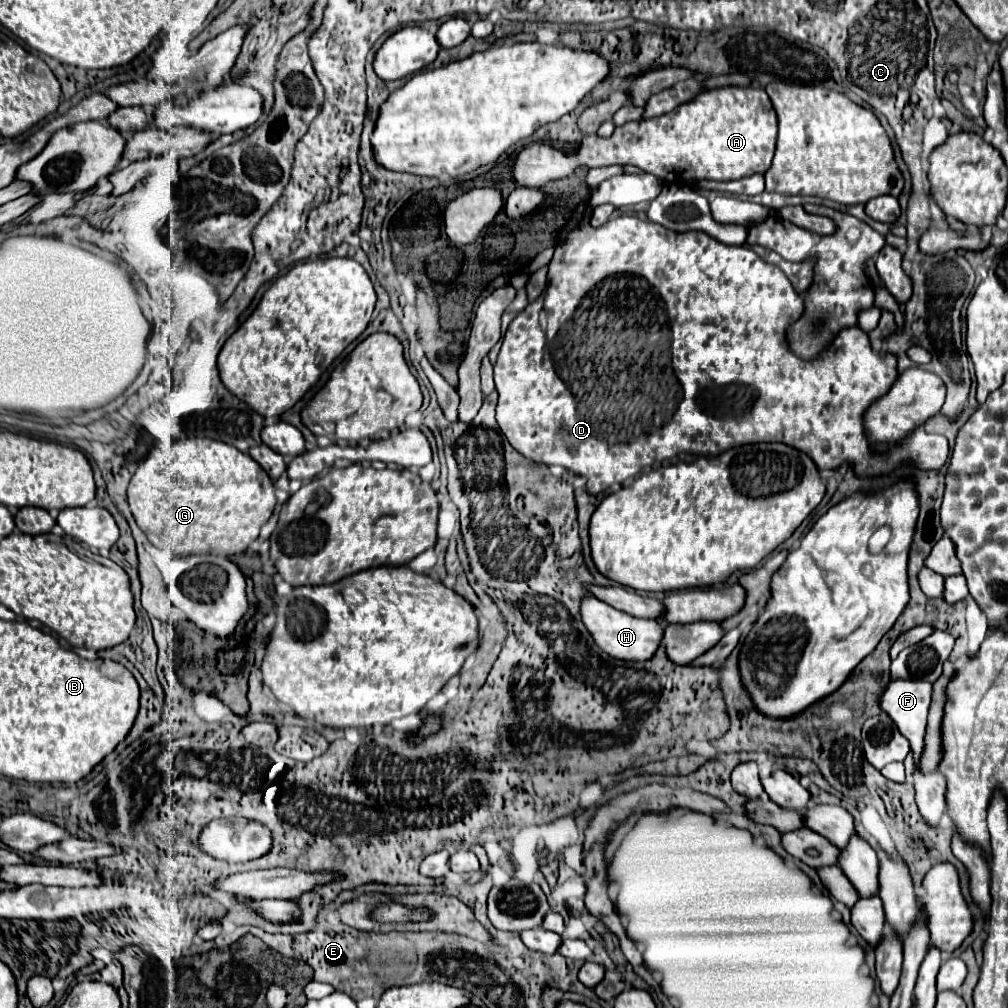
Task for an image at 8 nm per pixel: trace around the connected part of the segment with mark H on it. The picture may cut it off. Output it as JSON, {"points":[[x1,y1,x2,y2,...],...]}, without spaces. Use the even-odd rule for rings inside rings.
{"points":[[582,597,580,617,582,617,586,631,592,635,594,643,604,653,608,653,610,657,616,657,616,659,634,659,634,661,650,659,654,655,654,651,658,649,658,645,662,641,662,633,664,633,664,629,652,619,638,619,638,617,626,615,626,613,622,613,606,603,600,603,598,599,590,599,590,597]]}

